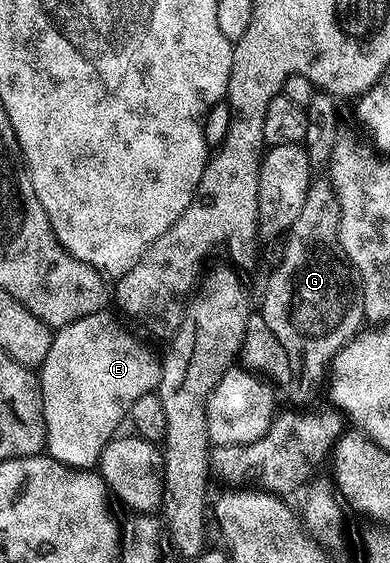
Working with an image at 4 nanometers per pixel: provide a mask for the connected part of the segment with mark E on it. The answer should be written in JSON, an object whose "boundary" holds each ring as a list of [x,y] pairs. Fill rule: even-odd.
{"boundary":[[[108,312],[89,314],[58,329],[37,376],[44,406],[46,453],[71,468],[89,470],[100,463],[102,451],[118,433],[117,428],[128,419],[131,406],[143,394],[158,389],[162,374],[158,353],[155,354]]]}

